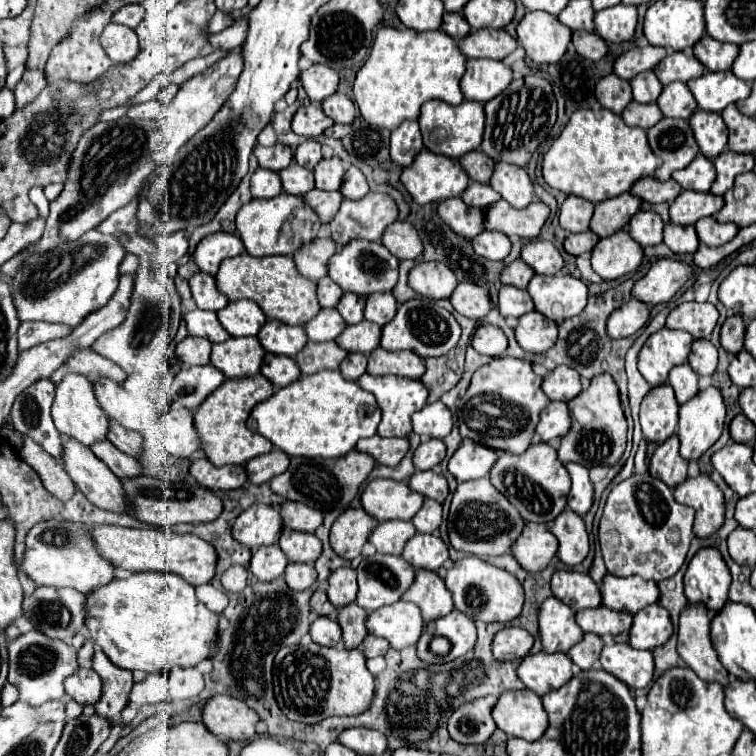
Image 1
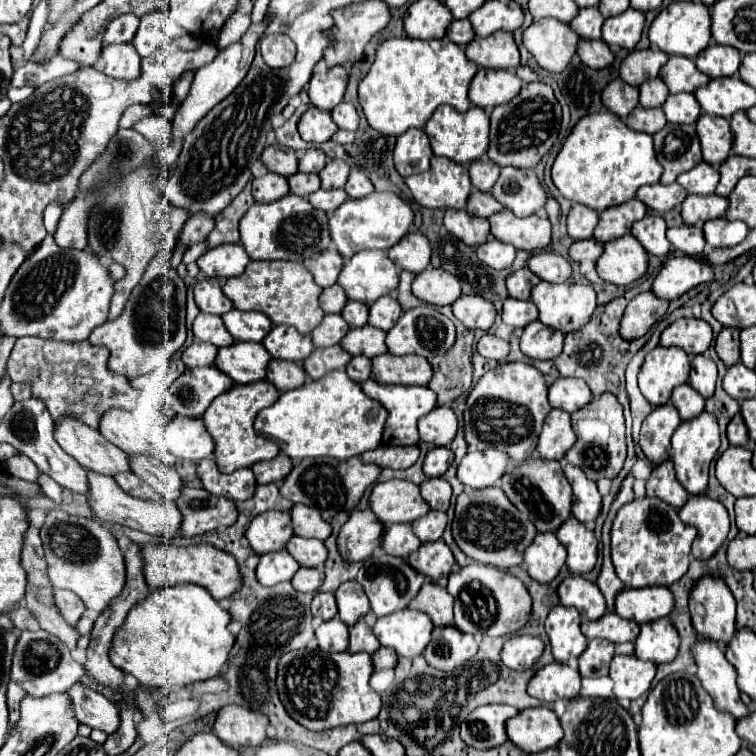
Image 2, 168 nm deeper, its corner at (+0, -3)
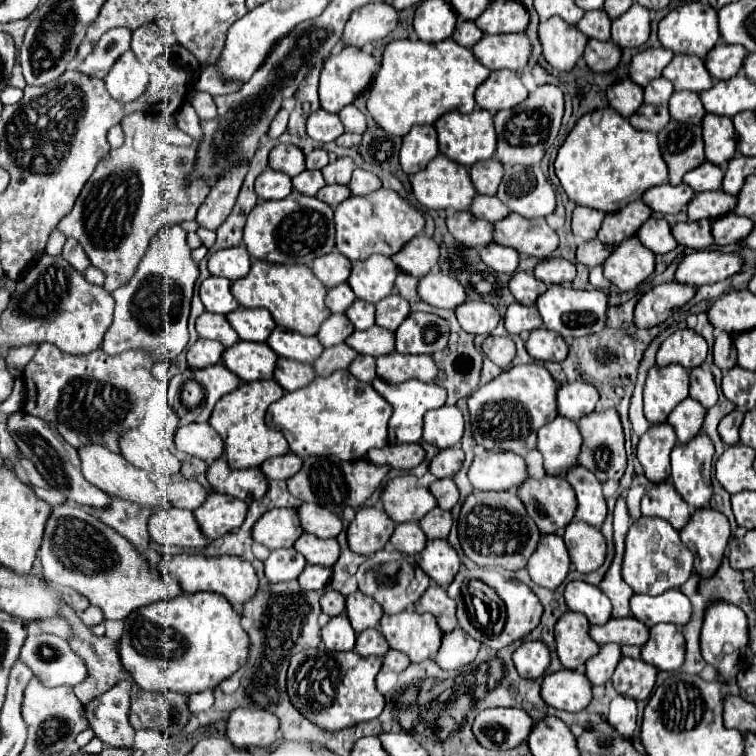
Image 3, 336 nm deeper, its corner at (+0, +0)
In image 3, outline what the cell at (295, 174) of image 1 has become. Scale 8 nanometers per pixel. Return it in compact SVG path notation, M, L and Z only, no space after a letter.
M302 171L300 175L292 177L292 185L304 195L316 195L318 189L322 189L326 183L320 171Z

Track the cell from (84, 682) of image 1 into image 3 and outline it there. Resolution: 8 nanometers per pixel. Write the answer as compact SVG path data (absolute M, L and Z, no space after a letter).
M122 681L106 695L92 699L86 707L86 719L96 737L108 747L132 747L134 727L128 723L130 709L130 683Z

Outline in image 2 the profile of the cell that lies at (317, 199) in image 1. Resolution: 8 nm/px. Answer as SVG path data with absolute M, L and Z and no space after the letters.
M316 190L314 194L310 194L310 204L318 210L326 210L326 214L330 216L344 200L348 198L348 194L344 190Z

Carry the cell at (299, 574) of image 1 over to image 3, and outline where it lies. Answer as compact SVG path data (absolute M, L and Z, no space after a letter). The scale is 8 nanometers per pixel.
M306 565L304 571L298 577L298 583L302 589L324 589L332 577L330 567L322 565Z

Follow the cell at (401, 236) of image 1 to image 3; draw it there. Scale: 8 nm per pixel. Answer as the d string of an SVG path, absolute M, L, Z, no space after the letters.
M420 233L410 239L410 243L406 243L398 255L392 255L392 261L398 269L410 273L412 277L422 277L438 263L438 255L438 243L432 237Z

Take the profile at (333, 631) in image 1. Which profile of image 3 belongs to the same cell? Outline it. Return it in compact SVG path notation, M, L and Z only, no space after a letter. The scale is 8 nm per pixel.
M344 613L338 617L332 617L322 627L322 641L324 641L326 649L330 649L330 651L350 651L354 647L356 633L350 627L350 621Z

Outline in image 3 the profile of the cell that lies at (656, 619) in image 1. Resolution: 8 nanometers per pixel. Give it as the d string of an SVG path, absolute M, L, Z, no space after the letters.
M660 623L650 629L650 639L642 645L642 661L662 671L678 669L684 663L686 641L674 623Z

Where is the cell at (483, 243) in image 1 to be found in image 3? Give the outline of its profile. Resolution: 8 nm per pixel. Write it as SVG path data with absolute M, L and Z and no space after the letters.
M490 243L480 249L482 261L492 267L496 273L514 273L518 269L518 253L510 247L502 247L498 243Z

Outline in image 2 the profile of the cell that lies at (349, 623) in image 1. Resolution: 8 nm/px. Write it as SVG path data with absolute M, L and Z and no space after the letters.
M362 620L358 626L350 628L350 652L368 652L374 654L380 648L380 642L376 640L372 628Z

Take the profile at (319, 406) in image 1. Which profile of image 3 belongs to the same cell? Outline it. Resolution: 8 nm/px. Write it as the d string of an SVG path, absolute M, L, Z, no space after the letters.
M334 371L328 377L316 377L310 385L296 389L294 393L284 393L282 399L268 407L268 419L274 423L272 429L278 429L288 445L290 451L302 459L310 455L336 455L342 461L362 459L366 457L368 449L384 447L388 443L388 419L392 415L392 405L382 399L370 383L356 381L346 371Z

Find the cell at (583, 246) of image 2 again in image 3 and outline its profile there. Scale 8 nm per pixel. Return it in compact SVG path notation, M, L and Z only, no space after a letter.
M590 239L578 247L576 259L578 259L578 263L584 263L586 267L594 267L594 265L602 265L610 257L612 251L614 251L614 247L602 243L598 239Z

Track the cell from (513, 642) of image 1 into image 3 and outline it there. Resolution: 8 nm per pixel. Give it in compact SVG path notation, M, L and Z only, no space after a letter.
M524 641L512 655L518 673L526 679L542 677L550 665L550 651L542 641Z

